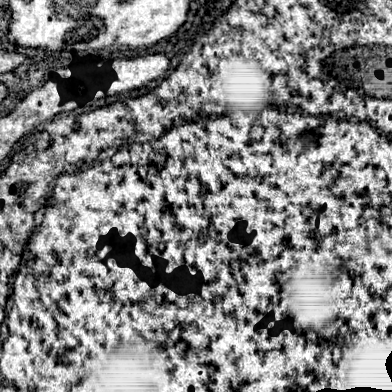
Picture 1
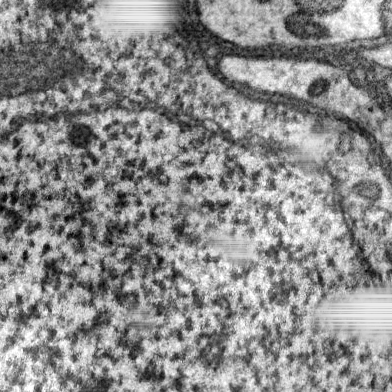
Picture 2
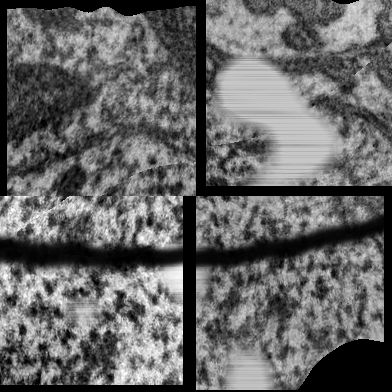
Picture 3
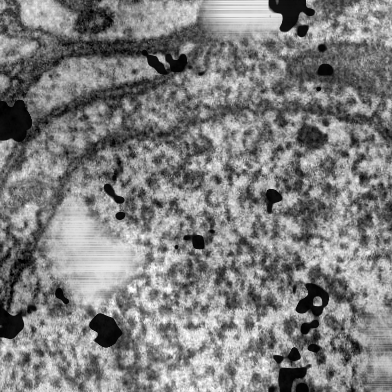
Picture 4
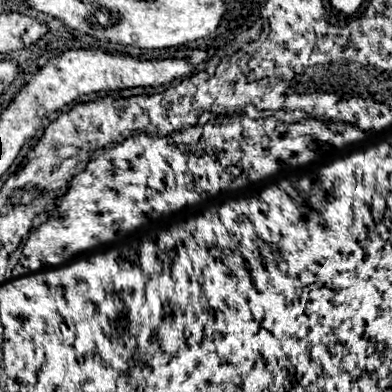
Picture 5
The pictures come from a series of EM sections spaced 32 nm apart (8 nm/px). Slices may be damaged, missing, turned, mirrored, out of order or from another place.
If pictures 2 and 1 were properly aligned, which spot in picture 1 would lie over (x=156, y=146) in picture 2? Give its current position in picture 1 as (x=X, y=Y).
(x=230, y=147)

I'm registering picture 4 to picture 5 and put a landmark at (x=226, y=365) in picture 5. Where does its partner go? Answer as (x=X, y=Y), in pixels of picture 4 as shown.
(x=220, y=384)

